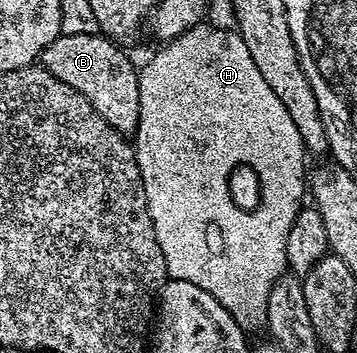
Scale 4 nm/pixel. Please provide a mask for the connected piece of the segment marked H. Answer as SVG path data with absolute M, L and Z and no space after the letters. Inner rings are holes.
M201 21L189 31L183 31L176 39L169 39L164 47L148 64L139 68L140 84L138 93L141 94L140 116L134 134L136 160L142 173L142 185L146 193L146 205L150 213L150 221L154 225L154 237L158 241L158 249L162 249L162 257L166 261L168 275L174 279L190 281L190 285L198 285L198 289L206 289L230 317L246 333L252 333L263 328L266 324L266 297L270 297L270 289L274 281L285 274L286 237L290 234L290 225L294 225L294 217L300 211L302 200L300 194L306 191L306 171L304 175L304 158L306 152L302 137L298 137L298 129L294 129L294 121L290 121L290 113L282 106L282 101L274 97L274 89L266 85L262 73L258 73L258 65L254 65L254 57L250 57L250 49L246 49L246 41L235 30L227 31L224 27L207 27L207 22ZM235 167L249 167L256 174L256 183L260 186L260 204L253 211L239 207L232 200L232 191L228 188L228 178Z

